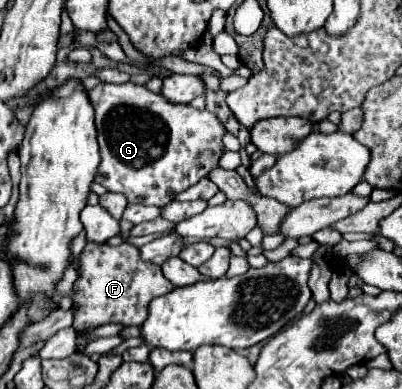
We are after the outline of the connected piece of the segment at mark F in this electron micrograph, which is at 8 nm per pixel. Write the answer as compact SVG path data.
M87 241L83 253L79 255L79 277L73 283L73 329L83 331L91 327L99 327L105 323L121 323L121 325L143 325L149 313L149 303L165 293L171 293L173 285L163 277L159 265L147 265L143 257L139 257L139 247L131 243L121 243L119 247L111 247L107 243Z

